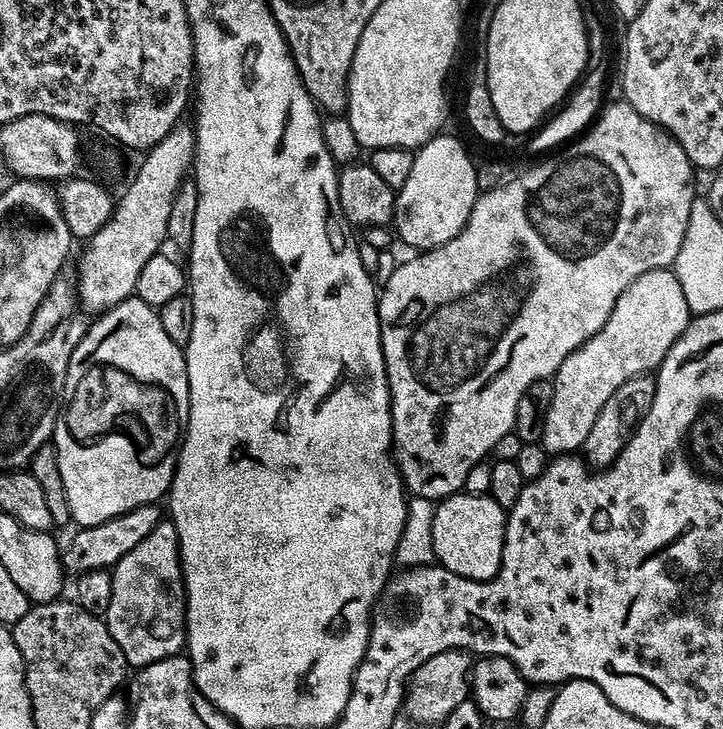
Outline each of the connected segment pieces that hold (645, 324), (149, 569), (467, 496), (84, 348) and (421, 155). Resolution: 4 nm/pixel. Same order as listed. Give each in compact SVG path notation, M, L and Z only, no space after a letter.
M659 268L658 270L646 270L646 274L638 274L626 290L614 302L614 310L610 310L610 318L606 318L606 326L598 330L578 350L574 350L558 366L556 375L551 377L552 397L550 406L542 413L544 425L542 426L542 438L545 452L549 454L576 454L583 449L586 438L590 434L590 426L594 426L594 418L598 418L598 410L606 406L610 394L635 376L651 373L660 367L666 358L670 346L686 330L690 319L690 313L686 306L686 297L682 294L682 286L678 286L678 278L672 268Z
M162 522L134 546L134 550L122 554L122 558L111 569L112 593L110 594L110 606L106 613L106 623L114 642L118 642L118 650L126 658L126 662L133 669L139 670L150 666L152 662L158 662L162 658L181 655L185 647L184 623L184 579L182 578L182 566L180 565L180 547L178 546L178 534L170 522Z
M463 490L447 496L436 504L434 514L435 563L464 580L492 580L502 562L507 525L506 509L498 506L492 496L479 496Z
M133 294L97 315L70 358L64 391L66 399L56 417L50 443L58 454L71 523L77 529L98 526L143 504L157 503L172 487L190 406L184 348L162 330L159 311Z
M437 134L415 149L414 167L406 177L406 186L396 192L394 232L408 248L427 250L437 248L466 226L478 189L477 165L472 164L464 144L456 136Z

